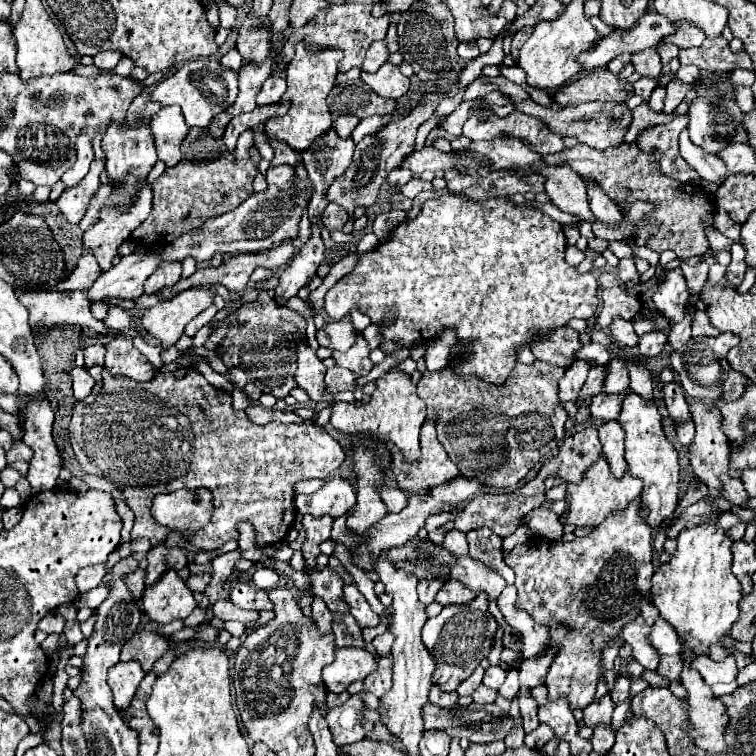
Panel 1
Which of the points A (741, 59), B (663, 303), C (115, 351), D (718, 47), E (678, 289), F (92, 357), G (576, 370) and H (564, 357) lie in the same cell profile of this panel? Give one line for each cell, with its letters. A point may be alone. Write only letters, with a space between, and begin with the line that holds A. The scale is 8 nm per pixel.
A D
B E
C
F
G
H

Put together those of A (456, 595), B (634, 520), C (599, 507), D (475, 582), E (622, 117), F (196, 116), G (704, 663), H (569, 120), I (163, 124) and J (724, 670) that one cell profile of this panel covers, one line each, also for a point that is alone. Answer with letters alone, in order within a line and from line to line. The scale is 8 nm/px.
A
B
C
D
E H
F
G J
I

